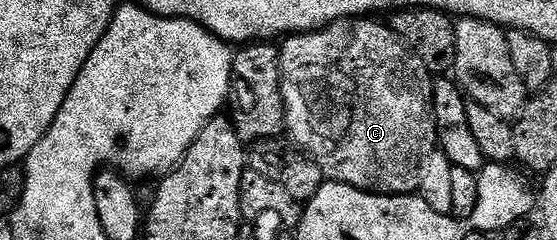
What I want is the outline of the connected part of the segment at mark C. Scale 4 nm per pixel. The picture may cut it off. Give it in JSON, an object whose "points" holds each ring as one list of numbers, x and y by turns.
{"points":[[351,18,337,20,326,28,318,28,315,32,299,32,291,34,281,41,282,53,282,97,286,107,285,131,295,140,301,151,320,166,323,177,335,184,347,184,362,192,373,192,380,196,408,196,418,191,418,172,426,156,435,151,438,143,437,122,434,119,433,98,436,91,432,74,424,66,424,62,407,48,389,23,377,24,374,18]]}

